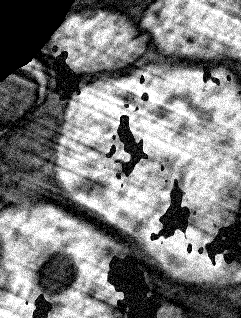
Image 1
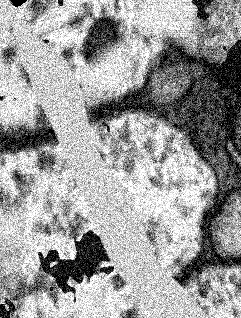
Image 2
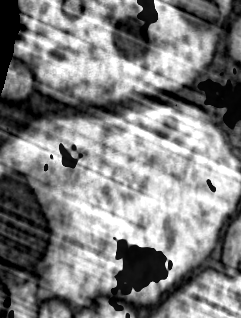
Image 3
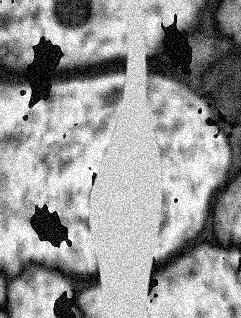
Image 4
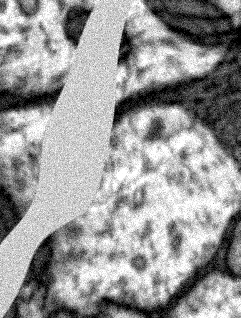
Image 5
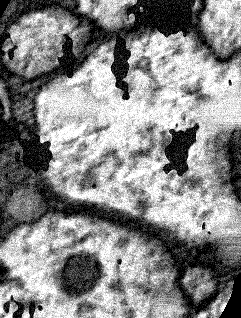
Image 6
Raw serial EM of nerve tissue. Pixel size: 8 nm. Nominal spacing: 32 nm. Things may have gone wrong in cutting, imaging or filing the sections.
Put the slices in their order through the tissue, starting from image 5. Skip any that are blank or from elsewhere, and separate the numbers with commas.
5, 3, 1, 4, 6, 2

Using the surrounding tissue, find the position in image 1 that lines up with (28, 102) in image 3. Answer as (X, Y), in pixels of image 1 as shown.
(174, 300)

